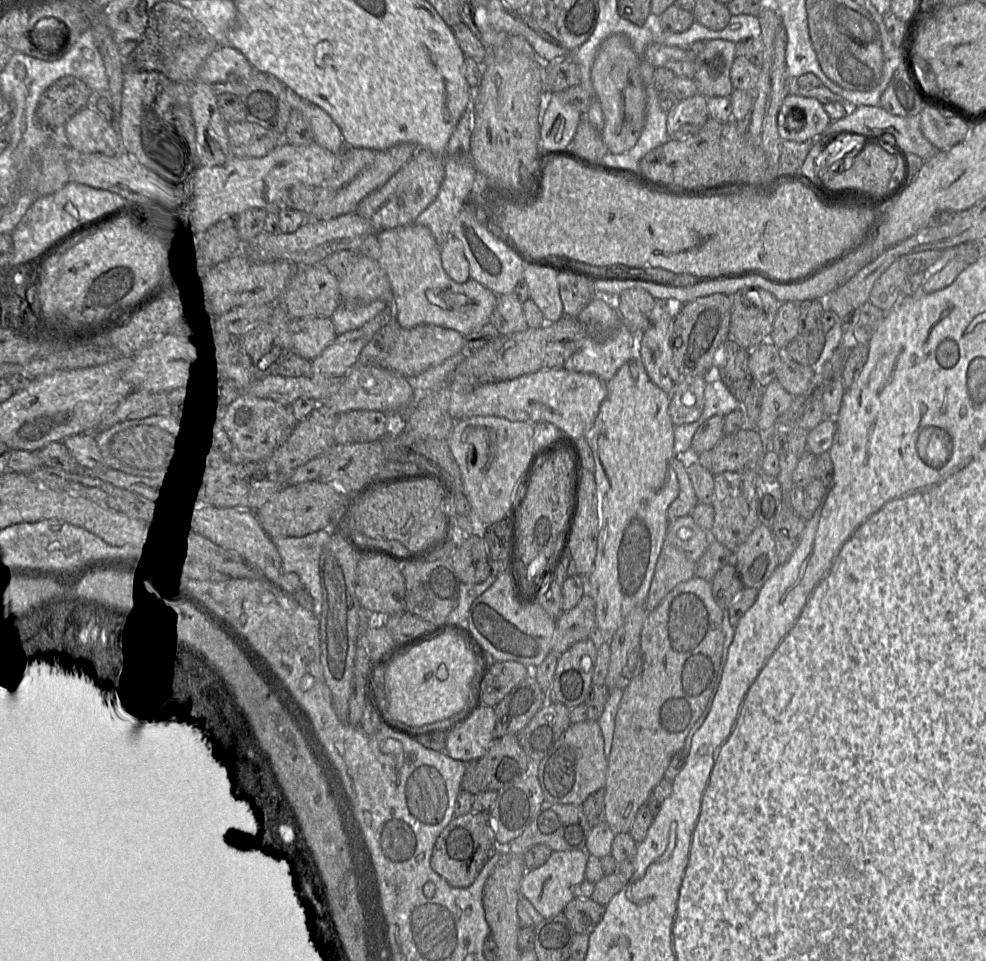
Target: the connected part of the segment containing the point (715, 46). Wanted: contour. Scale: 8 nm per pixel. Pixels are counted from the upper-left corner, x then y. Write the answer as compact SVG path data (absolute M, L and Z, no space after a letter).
M713 39L706 41L703 51L696 59L696 83L698 94L706 98L729 97L733 91L730 71L735 58L736 44Z

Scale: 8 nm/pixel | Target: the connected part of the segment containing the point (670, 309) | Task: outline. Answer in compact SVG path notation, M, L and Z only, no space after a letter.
M656 299L651 312L651 325L640 341L640 358L650 380L671 394L682 376L674 364L670 337L675 309L684 303L677 300Z

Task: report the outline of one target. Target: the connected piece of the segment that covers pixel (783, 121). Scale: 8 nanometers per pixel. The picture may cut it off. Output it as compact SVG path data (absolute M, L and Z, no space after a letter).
M787 95L777 117L781 141L813 142L820 138L831 122L823 106L814 98Z

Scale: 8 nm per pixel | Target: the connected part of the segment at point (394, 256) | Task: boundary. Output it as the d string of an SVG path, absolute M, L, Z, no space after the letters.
M412 223L376 233L381 248L380 266L386 274L393 292L393 304L397 323L402 328L433 325L453 329L462 335L479 331L486 323L497 304L498 296L481 283L469 279L465 283L454 282L445 272L441 261L441 247L431 231Z

